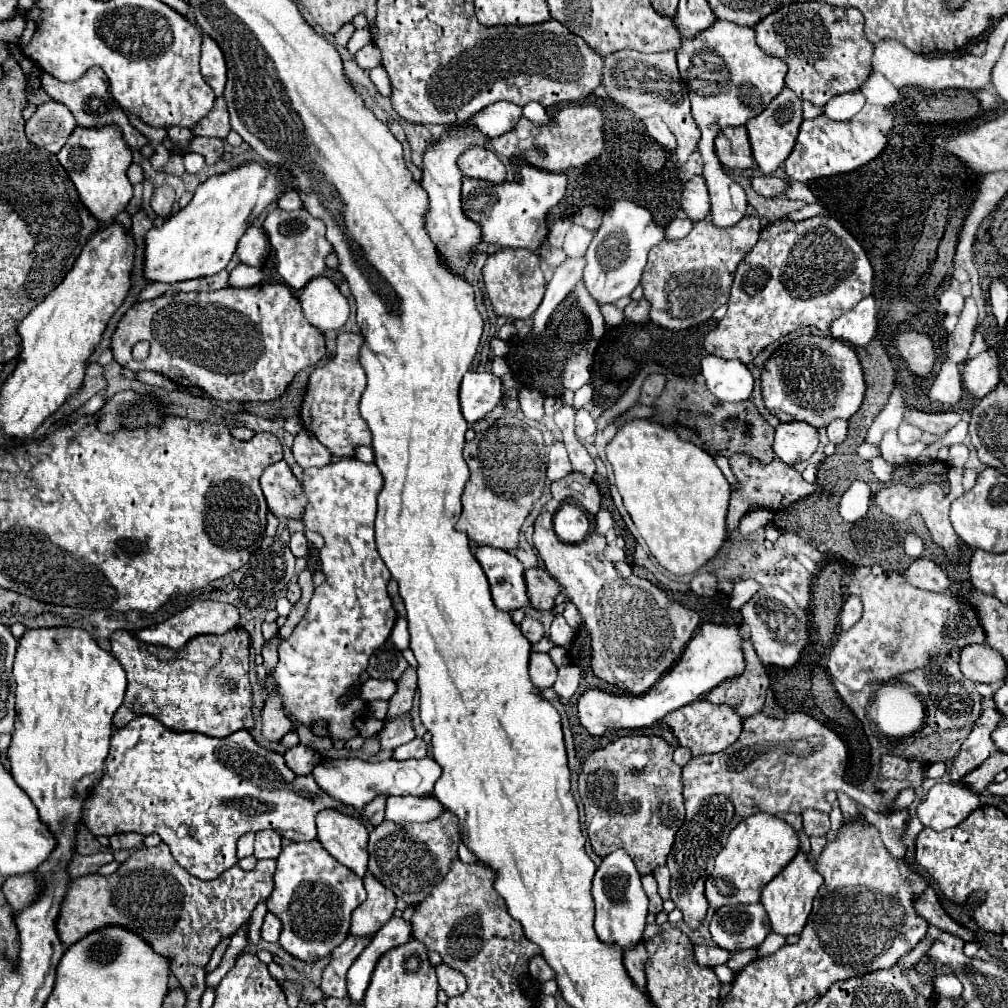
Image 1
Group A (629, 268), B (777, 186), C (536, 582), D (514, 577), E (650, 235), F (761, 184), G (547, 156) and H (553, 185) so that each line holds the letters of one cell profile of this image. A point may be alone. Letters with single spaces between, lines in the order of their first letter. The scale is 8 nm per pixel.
A E
B F
C
D
G
H

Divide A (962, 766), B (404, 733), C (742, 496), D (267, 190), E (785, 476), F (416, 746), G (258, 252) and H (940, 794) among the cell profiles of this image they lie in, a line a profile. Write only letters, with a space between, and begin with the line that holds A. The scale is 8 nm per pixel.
A
B
C E
D
F
G
H

